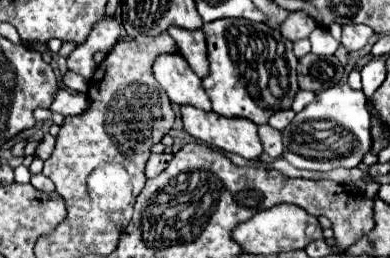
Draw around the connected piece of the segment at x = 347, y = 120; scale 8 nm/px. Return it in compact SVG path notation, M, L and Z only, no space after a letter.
M349 85L325 89L283 129L283 159L287 159L297 169L311 171L357 167L371 147L369 127L371 117L367 111L367 99L361 91L353 91Z

